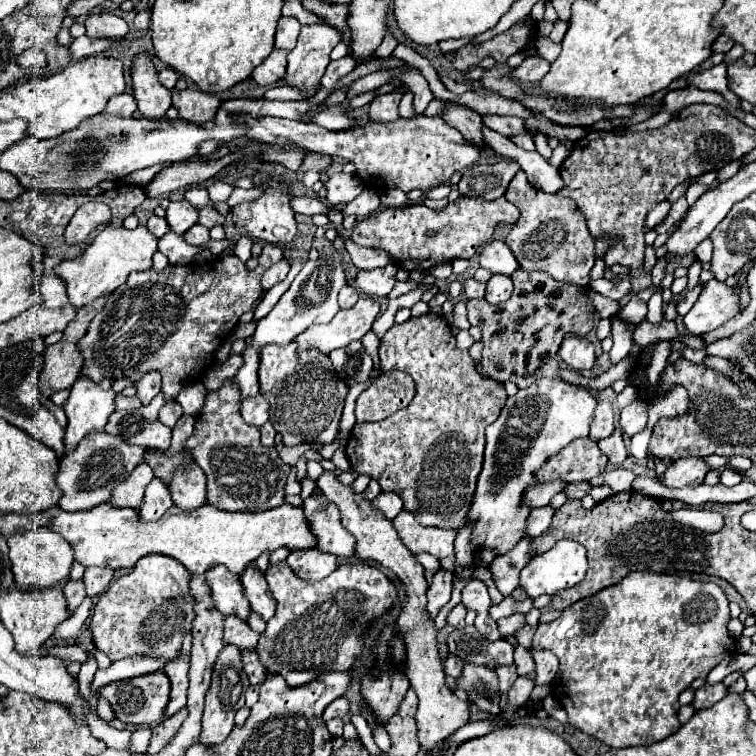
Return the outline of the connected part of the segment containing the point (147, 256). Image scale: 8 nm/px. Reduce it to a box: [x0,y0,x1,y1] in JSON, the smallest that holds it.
[54,225,158,307]

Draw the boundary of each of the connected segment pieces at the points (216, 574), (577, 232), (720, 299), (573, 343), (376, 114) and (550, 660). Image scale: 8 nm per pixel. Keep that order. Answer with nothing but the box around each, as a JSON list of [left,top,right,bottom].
[[206,565,250,621],[506,171,594,285],[684,279,738,335],[558,337,596,371],[368,91,402,123],[530,649,558,685]]

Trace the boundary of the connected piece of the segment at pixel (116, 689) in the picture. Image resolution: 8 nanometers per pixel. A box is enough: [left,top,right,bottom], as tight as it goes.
[100,671,170,725]

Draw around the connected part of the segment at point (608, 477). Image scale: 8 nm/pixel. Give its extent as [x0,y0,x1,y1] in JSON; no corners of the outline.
[589,469,636,494]

